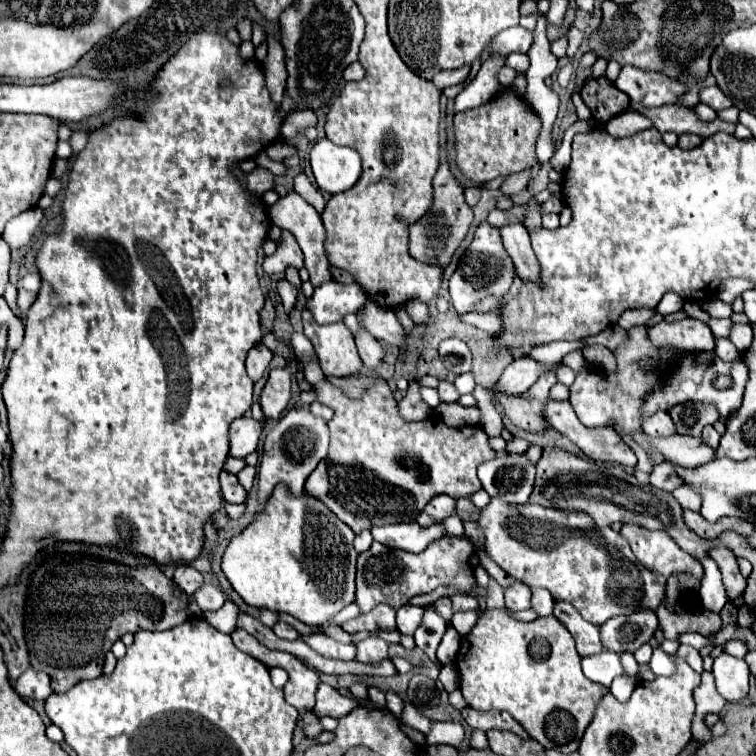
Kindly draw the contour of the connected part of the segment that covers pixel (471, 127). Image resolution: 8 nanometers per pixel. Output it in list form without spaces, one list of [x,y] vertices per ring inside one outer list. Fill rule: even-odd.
[[[503,91],[493,101],[455,115],[457,131],[457,167],[465,177],[487,183],[499,175],[519,173],[537,163],[535,141],[539,137],[541,119],[513,91]]]

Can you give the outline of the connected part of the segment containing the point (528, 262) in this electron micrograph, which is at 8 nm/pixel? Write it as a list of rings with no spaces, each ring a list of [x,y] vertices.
[[[523,221],[505,223],[503,227],[499,227],[499,231],[503,237],[503,245],[507,247],[507,253],[513,259],[517,275],[521,279],[537,281],[539,279],[539,263],[537,263],[535,253],[531,249],[529,233],[527,233]]]

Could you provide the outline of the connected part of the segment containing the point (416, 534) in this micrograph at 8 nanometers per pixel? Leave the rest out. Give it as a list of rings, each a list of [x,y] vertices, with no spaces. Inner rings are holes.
[[[415,521],[393,523],[393,525],[373,525],[371,533],[375,541],[393,549],[409,551],[409,553],[421,553],[433,539],[439,539],[445,535],[443,525],[431,525],[423,529]]]

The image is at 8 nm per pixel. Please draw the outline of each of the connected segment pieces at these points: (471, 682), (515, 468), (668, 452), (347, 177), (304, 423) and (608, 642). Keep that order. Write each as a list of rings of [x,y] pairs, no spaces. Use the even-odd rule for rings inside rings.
[[[507,607],[487,609],[471,633],[461,639],[461,655],[457,657],[459,669],[459,689],[469,707],[477,711],[507,711],[521,727],[545,749],[555,749],[561,753],[573,753],[579,749],[583,731],[593,719],[595,703],[609,693],[607,687],[589,681],[581,671],[581,657],[575,649],[575,641],[567,627],[559,623],[553,615],[539,617],[537,621],[525,623],[513,617]]]
[[[503,451],[497,459],[479,467],[479,481],[491,497],[507,503],[527,503],[533,491],[535,465],[525,455],[507,455]]]
[[[669,435],[669,437],[649,437],[649,445],[665,459],[685,469],[705,465],[715,459],[715,451],[707,447],[701,439],[689,435]]]
[[[319,139],[309,159],[319,189],[331,195],[351,189],[363,171],[361,157],[355,149],[339,147],[329,139]]]
[[[293,407],[291,411],[285,413],[283,419],[267,433],[265,443],[263,443],[263,453],[257,469],[257,509],[263,511],[267,505],[275,485],[283,483],[287,489],[299,497],[303,493],[303,485],[311,471],[317,467],[317,463],[327,455],[329,447],[329,429],[323,419],[315,419],[307,407]]]
[[[649,609],[637,611],[629,617],[615,617],[601,625],[603,645],[615,653],[633,653],[653,637],[657,627],[657,615]]]

